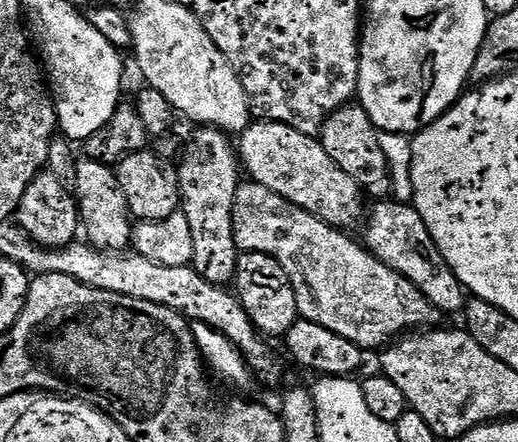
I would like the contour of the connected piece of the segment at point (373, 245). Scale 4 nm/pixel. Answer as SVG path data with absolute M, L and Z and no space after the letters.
M382 200L377 203L374 211L369 211L370 227L366 230L364 245L370 253L376 255L388 268L403 274L420 292L424 292L426 299L434 306L435 311L454 314L463 309L468 301L467 291L462 282L454 275L448 260L436 248L436 240L428 232L428 224L420 216L420 212L412 204Z

